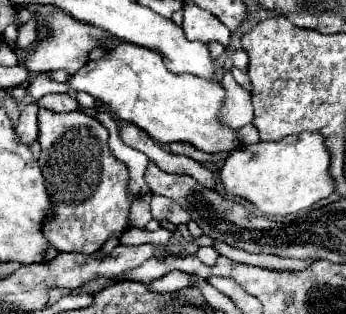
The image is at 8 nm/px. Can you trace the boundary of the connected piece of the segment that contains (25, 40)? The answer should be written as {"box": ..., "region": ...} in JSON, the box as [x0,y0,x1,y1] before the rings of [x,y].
{"box":[16,17,38,49],"region":[[[30,17],[30,21],[18,31],[16,45],[22,49],[30,49],[38,41],[38,21],[36,17]]]}

